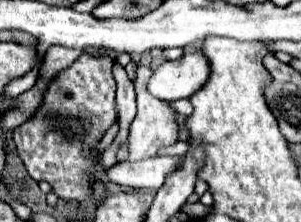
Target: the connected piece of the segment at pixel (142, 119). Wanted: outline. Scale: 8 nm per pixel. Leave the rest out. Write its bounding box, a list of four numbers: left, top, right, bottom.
[128,67,178,163]

